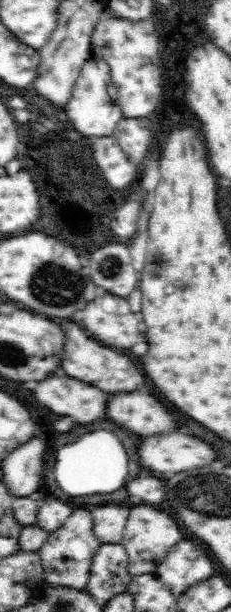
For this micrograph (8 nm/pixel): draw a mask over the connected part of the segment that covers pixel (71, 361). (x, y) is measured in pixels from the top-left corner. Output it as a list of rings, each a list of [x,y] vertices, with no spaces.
[[[67,323],[67,325],[61,327],[61,330],[65,331],[65,343],[63,343],[63,353],[61,353],[61,367],[63,367],[63,371],[69,377],[75,377],[79,381],[97,385],[97,389],[107,391],[107,393],[135,391],[135,389],[143,389],[145,387],[145,377],[137,369],[137,365],[133,363],[133,359],[129,359],[127,355],[121,355],[121,353],[117,353],[113,349],[97,345],[75,323]]]

